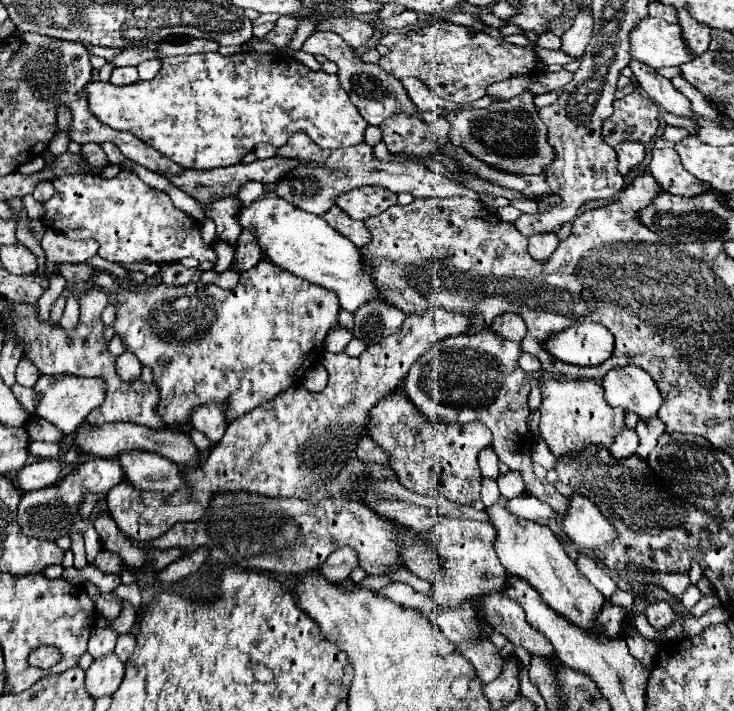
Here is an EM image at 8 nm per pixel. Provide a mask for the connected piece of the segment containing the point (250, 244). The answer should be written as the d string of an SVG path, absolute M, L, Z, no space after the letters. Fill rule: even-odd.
M241 231L237 239L237 251L231 263L231 271L241 275L241 271L255 267L259 259L261 259L261 251L259 251L259 243L255 243L255 235L251 235L251 231Z

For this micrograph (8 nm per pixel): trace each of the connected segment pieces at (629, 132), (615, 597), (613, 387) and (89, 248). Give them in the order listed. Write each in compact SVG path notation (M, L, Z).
M639 91L615 101L615 113L603 123L603 139L615 147L623 141L649 143L659 127L659 109Z
M617 589L617 591L609 597L609 601L615 603L615 605L623 605L623 607L627 609L627 613L631 613L631 603L633 603L633 595L631 595L631 593Z
M635 365L609 371L603 379L603 389L611 407L633 411L641 419L657 417L663 405L663 395L659 395L651 375Z
M47 229L41 247L45 251L46 266L45 274L53 275L53 263L87 263L91 257L97 255L99 243L95 239L87 241L73 241L65 237L63 233L57 233L53 229Z

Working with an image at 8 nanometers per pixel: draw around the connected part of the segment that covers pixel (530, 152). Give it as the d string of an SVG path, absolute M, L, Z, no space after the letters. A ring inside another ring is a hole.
M525 91L487 109L459 109L455 113L437 109L437 115L445 115L451 121L451 143L455 147L463 147L475 159L491 163L491 167L499 167L499 171L511 171L513 175L533 175L543 173L555 155L547 143L547 129L535 111L533 99L535 93Z

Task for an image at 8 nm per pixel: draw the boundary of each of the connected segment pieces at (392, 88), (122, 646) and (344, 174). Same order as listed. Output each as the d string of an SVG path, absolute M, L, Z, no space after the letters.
M317 31L313 33L313 37L307 39L307 53L311 55L325 55L329 61L335 61L339 65L339 81L341 87L347 91L347 95L351 97L351 103L355 103L355 107L359 109L359 113L363 115L363 119L369 125L379 125L383 119L387 119L393 113L405 113L405 115L415 115L417 107L409 101L403 85L399 79L395 79L393 75L387 75L379 65L371 65L371 63L363 63L355 51L335 33L329 31Z
M127 633L127 635L119 635L117 645L115 645L115 655L125 663L125 661L131 657L133 647L135 647L135 635L131 635L131 633Z
M295 133L287 145L283 145L279 149L281 157L297 157L303 161L301 167L297 167L295 171L291 171L283 181L277 183L275 193L279 197L283 197L285 201L293 203L295 207L307 211L307 213L315 213L321 215L325 213L331 205L333 199L341 193L347 193L351 189L363 187L363 185L381 185L393 193L411 193L413 197L455 197L455 195L467 195L469 199L479 201L479 195L473 193L471 189L461 187L459 183L453 183L437 173L433 173L431 169L427 169L421 163L383 163L373 159L373 149L367 143L355 145L355 147L343 147L343 149L335 149L335 151L323 151L319 145L315 145L305 133Z

